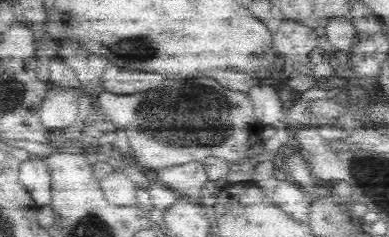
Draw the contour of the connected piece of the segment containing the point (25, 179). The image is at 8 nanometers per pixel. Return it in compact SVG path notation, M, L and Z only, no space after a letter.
M29 158L19 166L20 183L31 194L31 199L39 207L51 202L50 171L48 160Z

